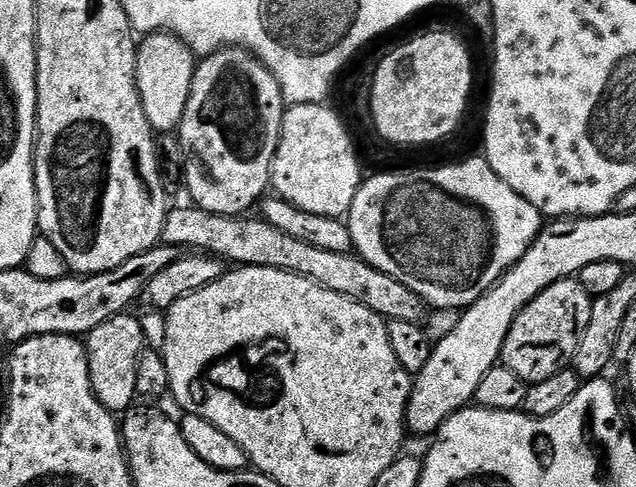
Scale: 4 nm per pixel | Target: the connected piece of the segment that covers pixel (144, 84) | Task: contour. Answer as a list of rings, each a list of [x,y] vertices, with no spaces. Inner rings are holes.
[[[153,32],[139,41],[136,50],[136,85],[142,98],[142,110],[153,133],[172,134],[186,114],[190,86],[196,73],[197,57],[170,32]]]

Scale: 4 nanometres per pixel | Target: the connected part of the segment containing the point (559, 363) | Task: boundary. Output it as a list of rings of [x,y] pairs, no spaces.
[[[576,278],[559,280],[554,286],[542,290],[542,294],[514,318],[514,326],[510,326],[510,334],[506,334],[503,367],[514,370],[514,374],[529,386],[546,382],[546,378],[554,378],[554,374],[569,367],[586,330],[586,322],[590,322],[592,301],[593,297]]]

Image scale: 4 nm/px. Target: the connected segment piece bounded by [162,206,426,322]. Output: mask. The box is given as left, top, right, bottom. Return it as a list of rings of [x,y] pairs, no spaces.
[[[172,206],[168,209],[162,240],[172,248],[219,256],[232,266],[286,270],[290,274],[310,278],[310,282],[318,282],[318,286],[326,286],[326,290],[334,290],[385,318],[417,322],[425,319],[426,305],[418,294],[398,282],[398,278],[390,278],[390,274],[370,266],[358,254],[334,254],[334,250],[318,250],[318,246],[290,238],[290,234],[275,229],[262,218],[251,220],[253,217],[248,214],[223,216],[210,214],[195,206],[187,207]]]

